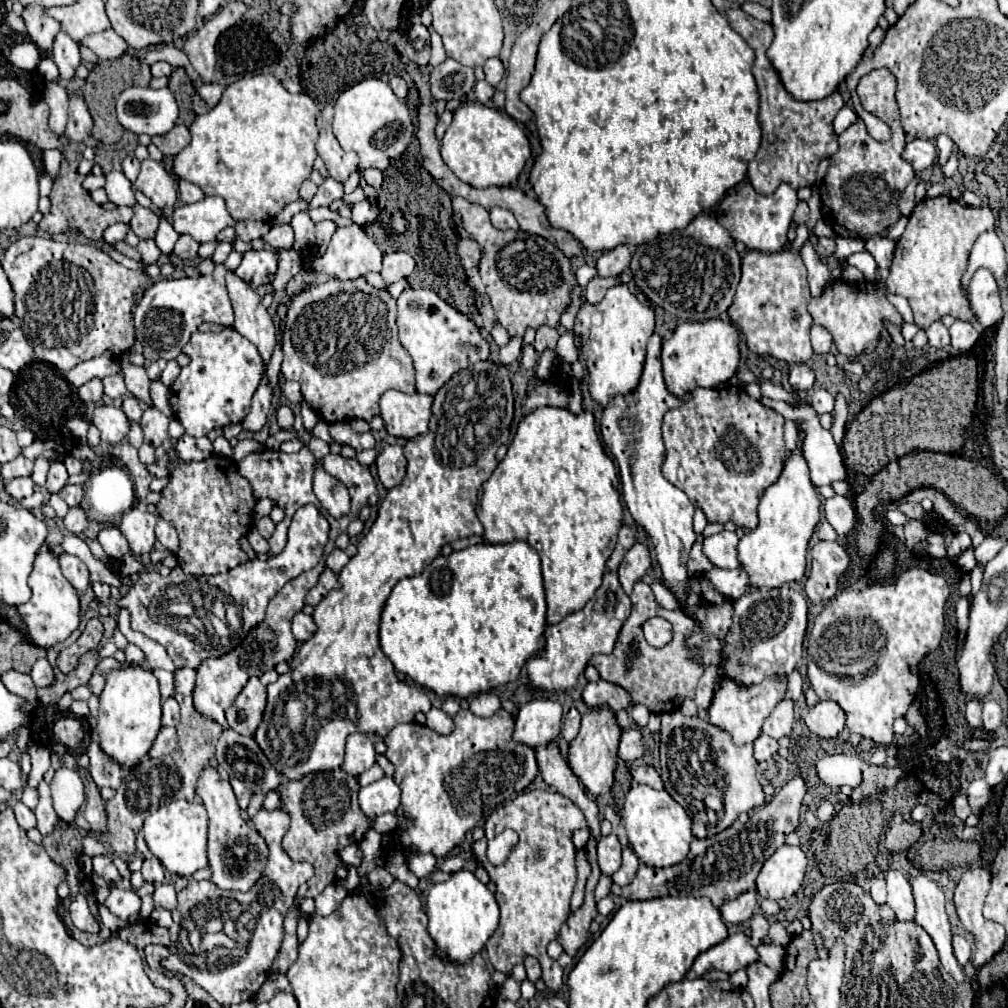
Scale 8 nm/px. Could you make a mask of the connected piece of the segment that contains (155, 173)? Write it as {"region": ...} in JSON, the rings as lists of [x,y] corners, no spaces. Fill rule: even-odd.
{"region":[[[142,160],[140,174],[134,182],[134,188],[142,192],[146,198],[152,200],[152,204],[164,212],[172,210],[178,200],[178,184],[170,176],[170,172],[164,168],[164,164],[154,160]]]}

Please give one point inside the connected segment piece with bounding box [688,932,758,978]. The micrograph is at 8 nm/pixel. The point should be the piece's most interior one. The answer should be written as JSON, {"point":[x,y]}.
{"point":[735,952]}

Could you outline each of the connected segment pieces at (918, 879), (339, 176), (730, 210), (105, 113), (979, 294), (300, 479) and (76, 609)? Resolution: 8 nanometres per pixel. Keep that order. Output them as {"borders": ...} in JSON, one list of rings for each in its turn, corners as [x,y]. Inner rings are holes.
{"borders":[[[[924,874],[914,876],[910,882],[914,888],[914,900],[916,900],[914,922],[920,924],[930,934],[930,938],[938,950],[942,968],[956,982],[964,982],[964,978],[966,978],[964,968],[958,964],[958,960],[952,952],[952,932],[950,932],[950,922],[948,922],[946,910],[944,910],[946,900],[944,900],[942,890],[938,890],[938,884]]],[[[326,106],[318,114],[320,138],[316,142],[316,150],[318,150],[318,156],[324,160],[330,176],[344,184],[348,180],[348,176],[352,172],[356,172],[358,156],[354,156],[354,152],[344,152],[342,146],[338,144],[338,140],[334,138],[334,134],[332,134],[332,114],[334,114],[332,106]]],[[[744,182],[732,188],[716,206],[714,218],[718,224],[734,238],[746,244],[748,250],[758,250],[758,252],[778,252],[784,248],[788,242],[788,228],[792,222],[792,214],[796,210],[798,196],[796,190],[790,188],[788,184],[780,184],[778,190],[770,196],[758,194],[752,184]]],[[[126,52],[118,60],[102,60],[92,68],[92,72],[90,72],[88,80],[86,80],[86,86],[84,86],[84,100],[88,104],[88,110],[90,110],[92,118],[94,118],[92,136],[96,140],[100,140],[102,144],[116,144],[122,138],[124,128],[118,124],[116,112],[114,112],[116,98],[130,86],[148,86],[148,80],[150,80],[148,64],[142,64],[130,52]]],[[[978,268],[970,278],[970,294],[968,294],[972,312],[980,326],[990,328],[1000,324],[1002,320],[1002,306],[998,296],[998,286],[990,270]]],[[[306,446],[296,454],[284,454],[280,450],[262,450],[262,452],[248,454],[242,462],[238,462],[238,472],[250,480],[250,484],[254,488],[254,496],[256,498],[272,498],[286,512],[286,518],[280,524],[276,524],[276,534],[272,534],[272,540],[268,540],[272,554],[282,551],[282,549],[277,549],[278,544],[280,544],[280,548],[284,546],[286,530],[290,526],[290,518],[294,516],[294,512],[308,502],[320,504],[312,492],[312,476],[314,476],[316,462],[318,460]]],[[[46,544],[38,550],[34,558],[34,568],[28,576],[28,584],[32,588],[32,598],[26,604],[18,606],[18,612],[30,632],[34,644],[42,648],[52,648],[58,642],[64,642],[80,624],[80,604],[78,594],[74,592],[72,584],[62,576],[58,554],[52,552]]]]}

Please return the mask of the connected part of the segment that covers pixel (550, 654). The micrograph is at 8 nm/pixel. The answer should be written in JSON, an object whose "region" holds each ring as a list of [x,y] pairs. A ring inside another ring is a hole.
{"region":[[[616,572],[604,574],[600,588],[596,590],[594,598],[578,612],[568,614],[558,624],[550,624],[546,628],[546,648],[540,658],[532,658],[526,664],[528,672],[528,686],[530,692],[566,692],[576,688],[580,674],[584,672],[586,664],[596,654],[610,654],[618,632],[630,614],[630,598],[622,592]]]}

